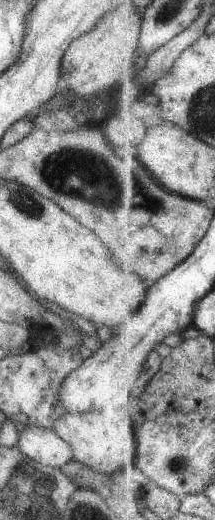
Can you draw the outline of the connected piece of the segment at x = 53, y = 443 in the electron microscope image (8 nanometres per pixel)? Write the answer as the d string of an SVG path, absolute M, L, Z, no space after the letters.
M27 425L18 433L16 446L30 460L59 467L72 458L71 448L52 429Z

